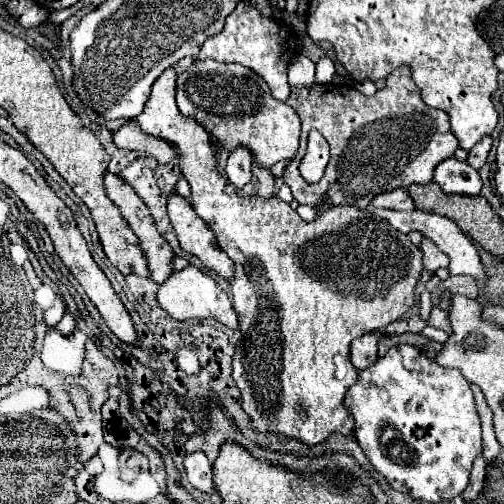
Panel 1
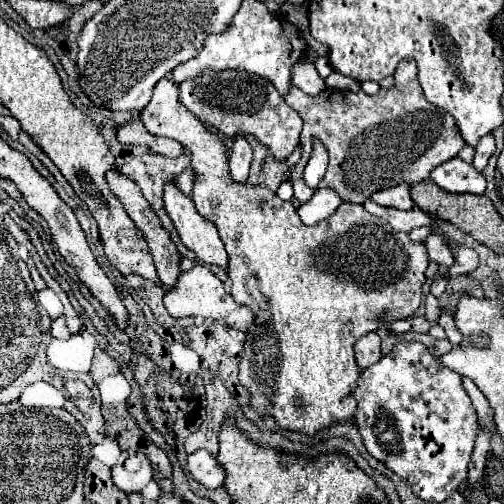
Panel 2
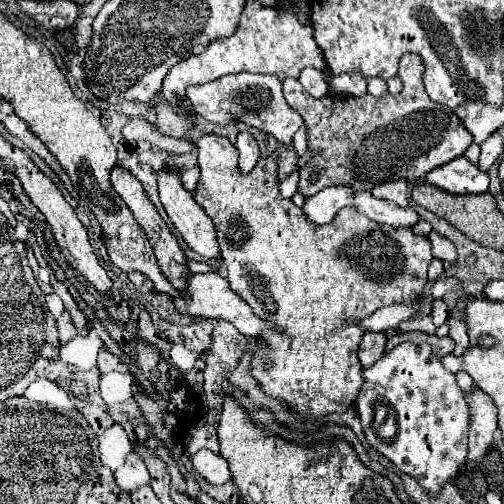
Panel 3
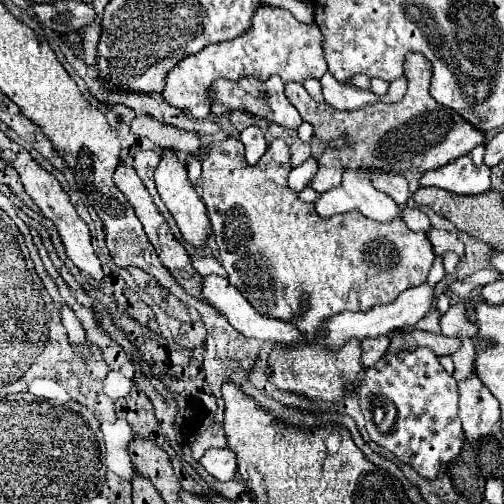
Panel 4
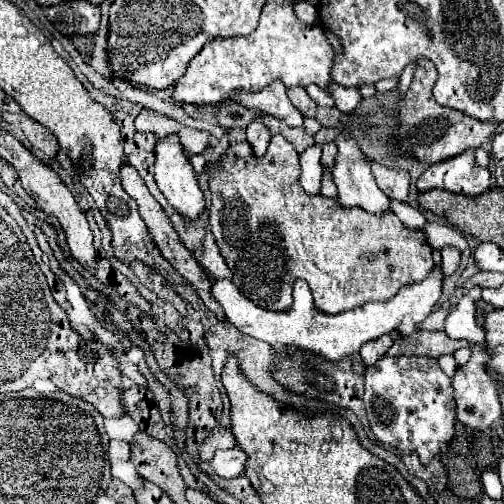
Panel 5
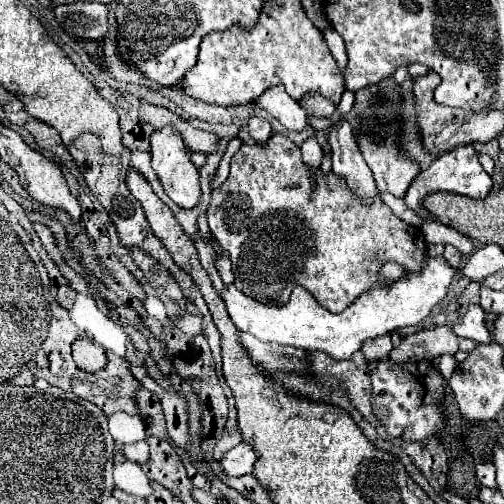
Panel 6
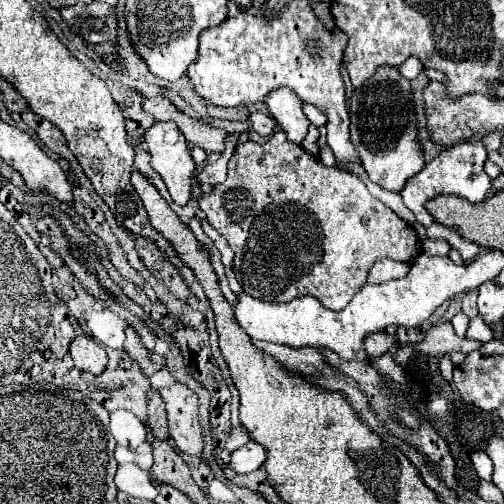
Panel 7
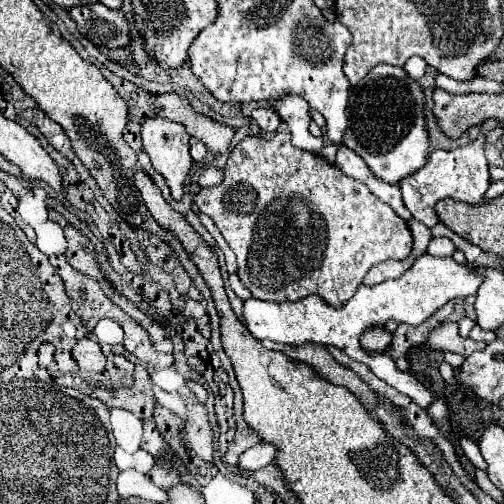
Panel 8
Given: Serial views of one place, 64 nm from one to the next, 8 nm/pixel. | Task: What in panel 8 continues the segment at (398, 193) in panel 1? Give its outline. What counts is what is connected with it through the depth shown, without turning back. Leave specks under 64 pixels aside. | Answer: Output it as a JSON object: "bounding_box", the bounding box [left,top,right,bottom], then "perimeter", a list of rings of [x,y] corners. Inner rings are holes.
{"bounding_box":[342,64,430,184],"perimeter":[[[378,64],[350,92],[348,128],[342,136],[342,144],[362,156],[374,176],[398,184],[404,176],[422,168],[428,156],[430,134],[426,130],[424,104],[424,88],[410,78],[404,68]]]}

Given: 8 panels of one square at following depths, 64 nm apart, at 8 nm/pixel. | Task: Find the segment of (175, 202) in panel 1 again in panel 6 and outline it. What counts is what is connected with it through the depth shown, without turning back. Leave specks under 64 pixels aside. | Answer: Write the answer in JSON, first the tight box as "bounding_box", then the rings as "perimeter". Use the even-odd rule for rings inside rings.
{"bounding_box":[150,126,200,208],"perimeter":[[[162,126],[152,132],[150,136],[150,154],[152,154],[152,168],[158,174],[166,194],[182,208],[194,208],[200,200],[200,184],[198,184],[198,170],[190,160],[190,154],[184,146],[180,132],[170,126]]]}

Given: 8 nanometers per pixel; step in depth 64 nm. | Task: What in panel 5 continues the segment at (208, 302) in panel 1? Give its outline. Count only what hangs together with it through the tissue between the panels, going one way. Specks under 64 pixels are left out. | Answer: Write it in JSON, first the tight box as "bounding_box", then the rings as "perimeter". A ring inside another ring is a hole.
{"bounding_box":[212,266,444,360],"perimeter":[[[434,266],[432,272],[422,280],[414,282],[408,286],[402,286],[396,296],[390,300],[376,300],[376,302],[366,302],[358,308],[352,308],[348,312],[340,314],[324,314],[316,308],[310,288],[304,284],[304,280],[296,280],[294,284],[294,302],[288,310],[284,312],[274,312],[260,308],[252,300],[248,300],[234,284],[232,280],[214,280],[212,282],[212,296],[222,304],[226,318],[244,334],[268,342],[268,344],[282,344],[282,346],[296,346],[300,350],[308,350],[314,354],[320,354],[328,360],[342,360],[352,356],[354,352],[360,350],[364,342],[376,340],[382,334],[390,334],[396,330],[404,318],[412,318],[414,324],[420,324],[436,306],[436,302],[442,296],[442,282],[444,282],[444,272],[442,266]]]}

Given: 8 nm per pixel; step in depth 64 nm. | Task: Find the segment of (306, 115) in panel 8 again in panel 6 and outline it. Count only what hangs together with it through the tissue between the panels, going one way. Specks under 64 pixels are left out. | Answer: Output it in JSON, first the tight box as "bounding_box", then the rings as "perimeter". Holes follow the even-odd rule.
{"bounding_box":[256,86,308,132],"perimeter":[[[272,86],[256,104],[268,110],[290,132],[302,132],[308,126],[308,116],[304,116],[300,104],[286,94],[284,86]]]}

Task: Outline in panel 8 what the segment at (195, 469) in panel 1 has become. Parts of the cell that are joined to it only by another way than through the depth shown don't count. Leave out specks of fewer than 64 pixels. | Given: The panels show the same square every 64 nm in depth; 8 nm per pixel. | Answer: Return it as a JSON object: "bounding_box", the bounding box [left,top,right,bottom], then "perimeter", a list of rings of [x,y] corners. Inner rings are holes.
{"bounding_box":[238,442,278,470],"perimeter":[[[260,442],[256,446],[252,446],[250,450],[246,450],[242,456],[240,456],[240,462],[238,466],[244,468],[244,470],[258,470],[258,468],[264,468],[268,464],[272,464],[276,460],[276,452],[278,448],[268,444],[268,442]]]}

